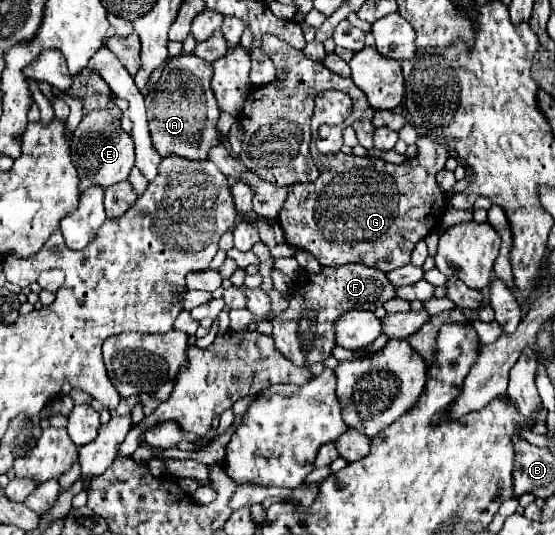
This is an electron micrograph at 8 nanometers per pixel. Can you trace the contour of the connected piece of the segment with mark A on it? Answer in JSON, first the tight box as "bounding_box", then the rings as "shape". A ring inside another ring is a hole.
{"bounding_box":[146,53,220,159],"shape":[[[192,53],[178,55],[166,65],[154,91],[146,95],[150,137],[154,149],[162,157],[178,155],[184,159],[208,159],[210,149],[214,149],[220,143],[220,137],[216,133],[220,109],[210,89],[210,75],[212,75],[210,63],[198,59]]]}

